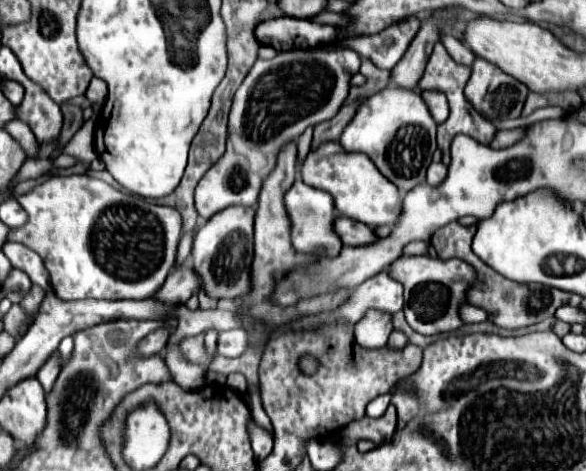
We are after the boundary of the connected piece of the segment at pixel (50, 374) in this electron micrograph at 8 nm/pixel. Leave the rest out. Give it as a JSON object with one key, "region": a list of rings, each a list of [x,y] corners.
{"region":[[[53,353],[51,359],[47,359],[43,371],[39,371],[39,375],[37,375],[37,379],[41,381],[47,395],[51,393],[51,389],[53,389],[53,385],[57,381],[57,375],[59,375],[59,367],[55,367],[55,353]]]}

